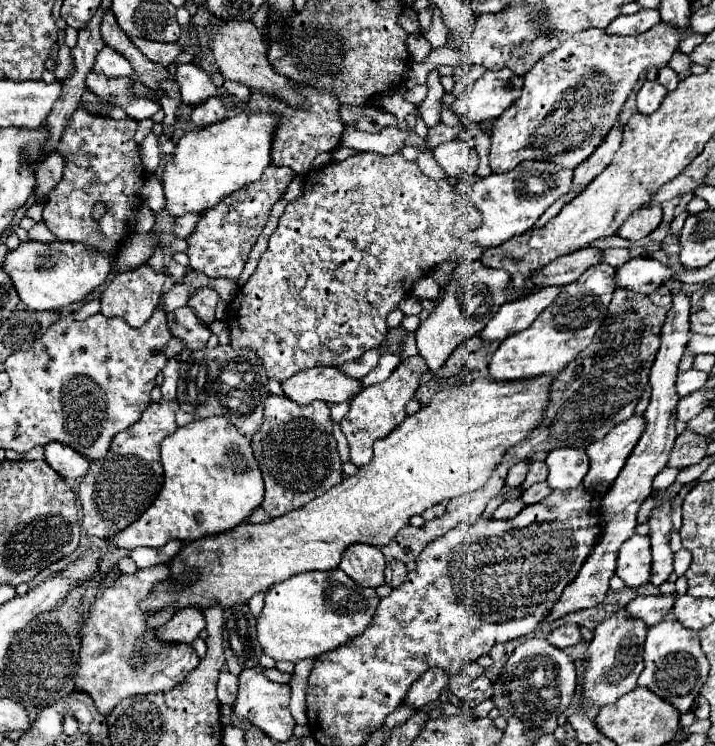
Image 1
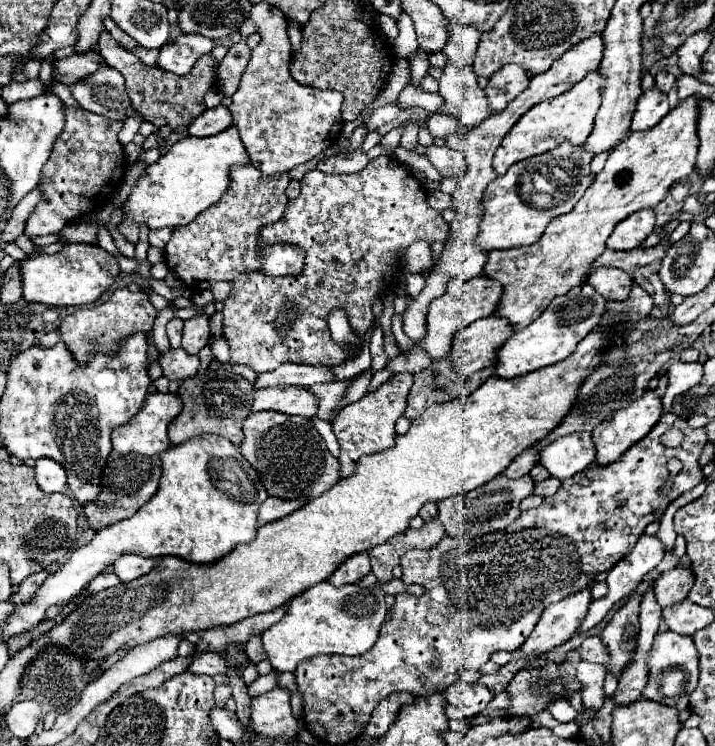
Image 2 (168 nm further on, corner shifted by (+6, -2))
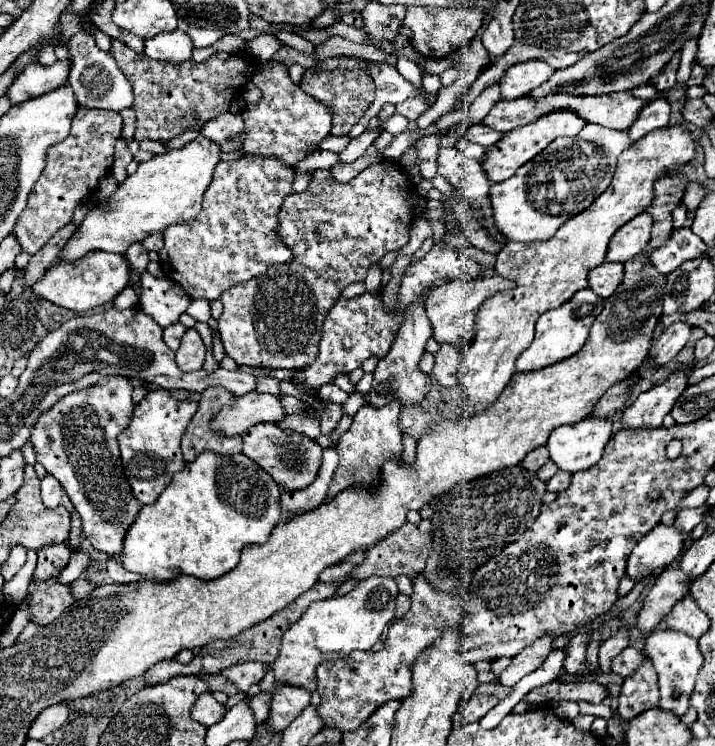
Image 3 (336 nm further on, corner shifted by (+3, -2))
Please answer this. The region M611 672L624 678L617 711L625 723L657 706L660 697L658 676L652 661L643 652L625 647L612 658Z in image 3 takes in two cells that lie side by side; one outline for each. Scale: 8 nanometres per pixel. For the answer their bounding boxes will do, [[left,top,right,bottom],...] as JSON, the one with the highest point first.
[[611,646,643,677],[617,654,660,723]]

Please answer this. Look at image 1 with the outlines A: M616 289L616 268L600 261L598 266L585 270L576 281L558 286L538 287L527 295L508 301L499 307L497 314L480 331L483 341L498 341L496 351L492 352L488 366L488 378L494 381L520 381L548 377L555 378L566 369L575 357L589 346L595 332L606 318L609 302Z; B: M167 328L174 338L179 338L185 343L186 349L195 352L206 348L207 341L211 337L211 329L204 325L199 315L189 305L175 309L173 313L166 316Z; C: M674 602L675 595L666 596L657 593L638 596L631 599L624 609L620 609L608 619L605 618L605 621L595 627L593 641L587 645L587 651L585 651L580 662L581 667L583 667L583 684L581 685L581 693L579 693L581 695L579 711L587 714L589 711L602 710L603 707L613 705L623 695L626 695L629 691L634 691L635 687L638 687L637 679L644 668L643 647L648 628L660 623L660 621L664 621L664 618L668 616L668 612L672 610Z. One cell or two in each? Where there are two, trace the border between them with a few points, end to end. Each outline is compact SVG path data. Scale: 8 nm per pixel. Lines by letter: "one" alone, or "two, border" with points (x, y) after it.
A: two, border (562, 287), (556, 297), (529, 326), (498, 342)
B: one
C: two, border (623, 610), (632, 618), (638, 618), (648, 627)

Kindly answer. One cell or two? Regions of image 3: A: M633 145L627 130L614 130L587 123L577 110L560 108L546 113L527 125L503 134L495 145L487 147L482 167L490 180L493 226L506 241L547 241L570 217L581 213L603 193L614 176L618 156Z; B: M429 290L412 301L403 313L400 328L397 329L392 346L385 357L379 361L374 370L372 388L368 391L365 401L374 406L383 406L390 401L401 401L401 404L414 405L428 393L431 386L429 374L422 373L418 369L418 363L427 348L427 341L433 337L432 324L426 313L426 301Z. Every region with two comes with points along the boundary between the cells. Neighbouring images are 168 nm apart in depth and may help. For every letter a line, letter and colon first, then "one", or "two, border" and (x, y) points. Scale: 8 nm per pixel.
A: two, border (587, 124), (572, 136), (557, 136), (537, 155), (524, 162), (506, 179), (492, 183)
B: one

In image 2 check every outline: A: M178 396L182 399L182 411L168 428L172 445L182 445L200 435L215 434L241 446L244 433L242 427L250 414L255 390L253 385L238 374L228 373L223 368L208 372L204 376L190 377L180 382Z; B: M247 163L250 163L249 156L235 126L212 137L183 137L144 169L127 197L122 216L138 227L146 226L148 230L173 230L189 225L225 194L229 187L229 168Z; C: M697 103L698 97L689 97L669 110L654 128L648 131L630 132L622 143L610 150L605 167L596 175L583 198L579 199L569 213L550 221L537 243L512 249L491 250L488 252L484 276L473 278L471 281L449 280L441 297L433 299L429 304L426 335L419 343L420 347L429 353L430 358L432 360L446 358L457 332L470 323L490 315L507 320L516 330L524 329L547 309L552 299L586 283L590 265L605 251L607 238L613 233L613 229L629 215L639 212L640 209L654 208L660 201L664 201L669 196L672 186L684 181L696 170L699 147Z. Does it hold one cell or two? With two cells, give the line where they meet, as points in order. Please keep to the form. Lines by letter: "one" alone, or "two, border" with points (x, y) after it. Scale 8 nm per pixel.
A: one
B: one
C: two, border (484, 276), (493, 277), (502, 287), (502, 292), (493, 314)

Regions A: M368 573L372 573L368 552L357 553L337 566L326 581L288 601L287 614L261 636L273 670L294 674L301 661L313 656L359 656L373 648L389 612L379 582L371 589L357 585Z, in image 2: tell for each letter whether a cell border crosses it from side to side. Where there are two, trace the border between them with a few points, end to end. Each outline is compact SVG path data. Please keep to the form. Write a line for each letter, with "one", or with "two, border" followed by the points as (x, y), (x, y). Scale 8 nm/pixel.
A: two, border (326, 582), (335, 586), (346, 583), (356, 584)

